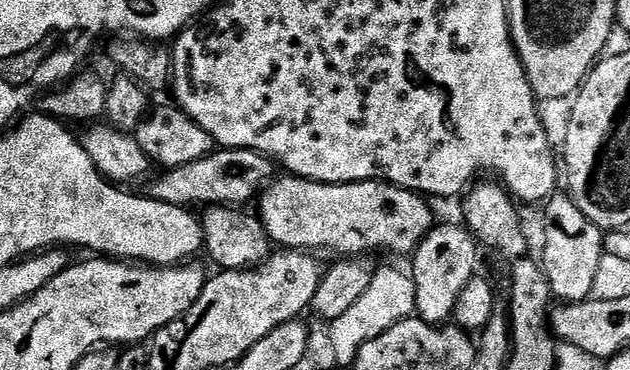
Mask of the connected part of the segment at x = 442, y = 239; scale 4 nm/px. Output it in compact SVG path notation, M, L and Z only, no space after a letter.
M436 225L414 252L415 309L424 322L446 323L455 313L461 288L465 288L469 279L476 277L475 257L478 256L480 247L471 231L459 226Z

